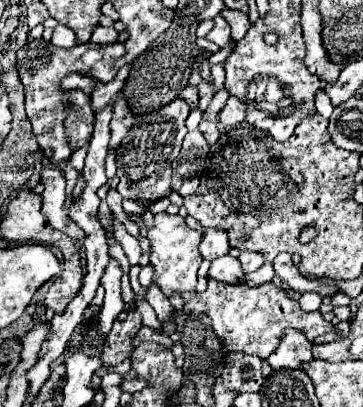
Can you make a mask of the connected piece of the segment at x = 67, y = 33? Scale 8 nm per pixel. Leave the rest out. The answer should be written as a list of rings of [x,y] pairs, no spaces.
[[[61,23],[53,29],[53,45],[59,49],[71,49],[75,45],[75,35],[69,27],[63,27]]]

